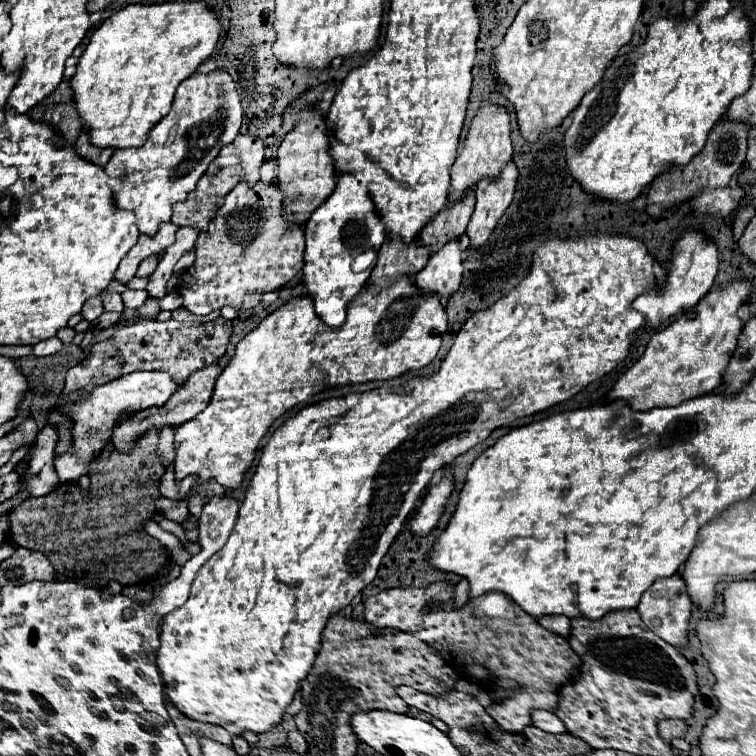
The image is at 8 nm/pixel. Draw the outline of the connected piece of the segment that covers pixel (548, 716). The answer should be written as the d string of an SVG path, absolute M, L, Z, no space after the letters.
M532 710L530 716L532 716L532 726L536 726L544 732L550 732L550 734L564 734L566 732L560 718L552 716L552 712L548 712L548 710Z

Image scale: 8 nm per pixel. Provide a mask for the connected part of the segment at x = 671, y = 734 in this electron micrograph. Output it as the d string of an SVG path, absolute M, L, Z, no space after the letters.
M662 720L658 724L658 732L662 736L662 740L674 740L674 738L682 738L686 734L686 722L684 720Z

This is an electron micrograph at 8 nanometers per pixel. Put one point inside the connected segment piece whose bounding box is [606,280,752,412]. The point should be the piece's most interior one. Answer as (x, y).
(686, 359)

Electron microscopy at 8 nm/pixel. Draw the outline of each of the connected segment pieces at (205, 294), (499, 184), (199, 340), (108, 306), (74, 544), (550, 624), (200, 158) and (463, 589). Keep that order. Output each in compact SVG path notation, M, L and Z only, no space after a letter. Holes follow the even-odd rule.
M258 182L248 190L246 184L238 184L228 196L216 220L208 226L206 232L198 234L196 240L196 262L180 274L178 294L182 296L182 308L196 316L206 316L224 306L232 306L236 312L246 312L260 304L260 294L280 290L290 282L304 266L304 230L286 222L280 214L282 192L278 186L264 186Z
M508 162L508 168L504 168L500 180L496 182L484 180L484 184L478 184L476 208L466 228L466 234L470 238L470 246L468 246L470 250L478 250L488 242L498 220L510 206L514 190L516 190L516 168L512 168L512 162Z
M216 318L214 322L206 322L200 326L196 326L192 322L176 322L176 320L166 320L166 322L142 320L134 326L122 328L110 340L94 344L90 354L86 356L86 360L68 370L66 386L64 386L62 394L82 392L88 384L94 384L94 386L106 384L118 376L124 376L124 374L130 374L136 370L168 372L170 378L178 386L184 386L192 372L196 372L204 366L216 364L224 356L230 336L232 336L232 322L228 322L224 318Z
M104 294L104 310L106 312L122 312L124 304L120 294Z
M152 430L140 438L130 454L104 450L100 462L110 466L96 464L98 472L90 474L90 492L82 492L78 484L60 484L60 488L38 498L38 502L24 500L10 514L12 540L48 556L58 580L76 580L84 586L100 588L110 580L132 586L154 576L170 560L166 548L142 528L142 522L152 518L156 510L154 502L158 498L160 476L164 474L156 456L158 434L158 430Z
M542 616L538 622L554 634L560 634L564 638L570 636L570 618L566 616Z
M192 74L190 78L186 78L176 90L172 110L150 130L146 144L142 148L116 150L104 168L106 172L114 172L114 176L118 170L118 178L112 186L114 204L120 210L130 210L136 214L136 226L140 234L154 236L160 224L170 222L172 204L186 200L188 192L196 188L198 178L218 156L220 148L230 144L240 130L242 106L238 92L220 98L208 96L208 88L210 78L206 74ZM220 106L224 110L218 110ZM186 162L188 172L184 172L182 176L174 176L174 172Z
M460 580L460 582L456 584L456 590L454 590L455 608L464 606L466 600L468 600L468 582L466 582L466 580Z

